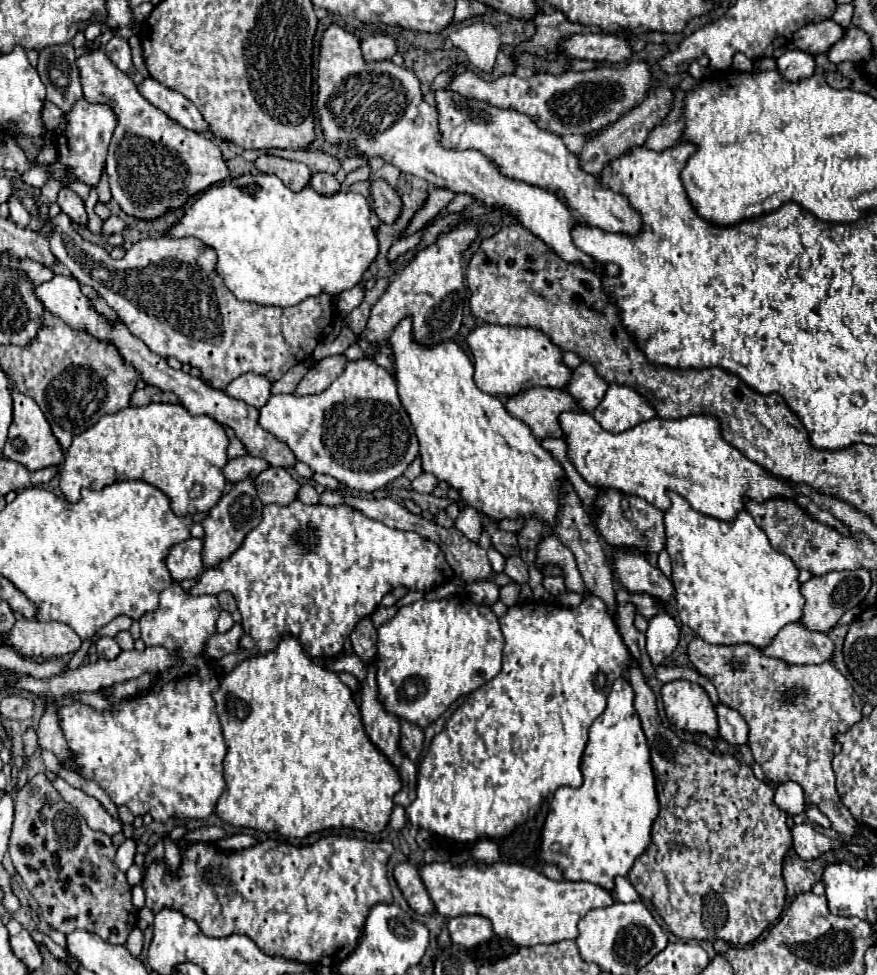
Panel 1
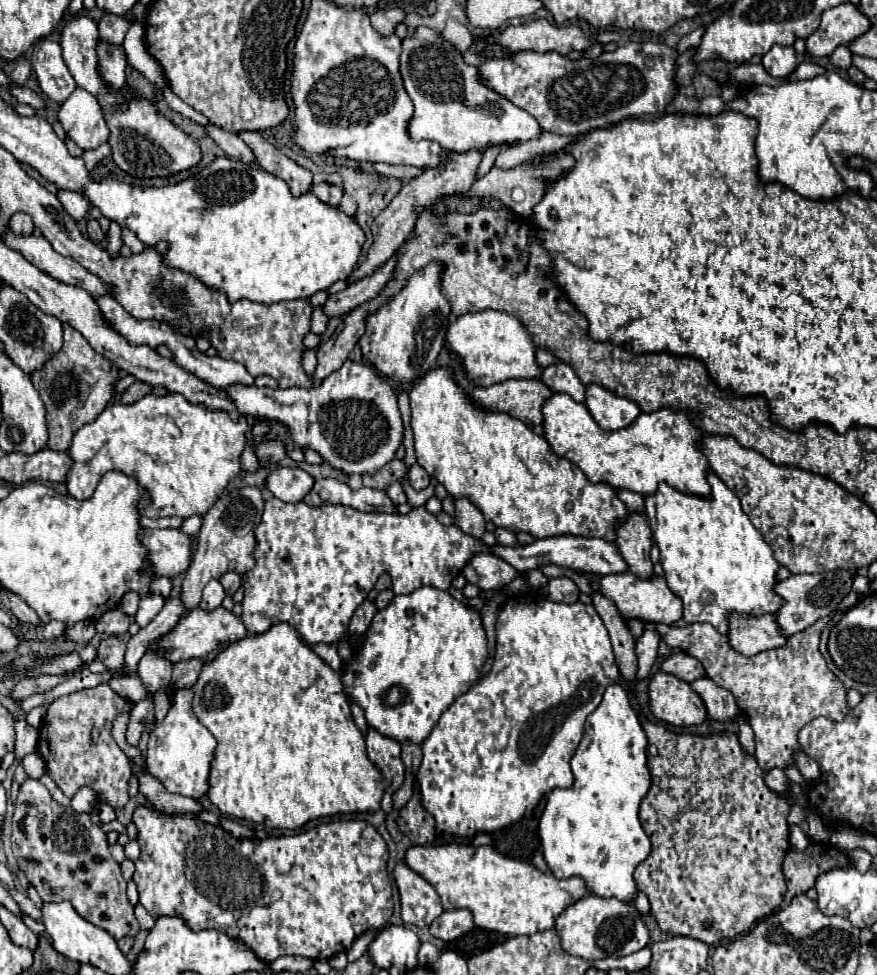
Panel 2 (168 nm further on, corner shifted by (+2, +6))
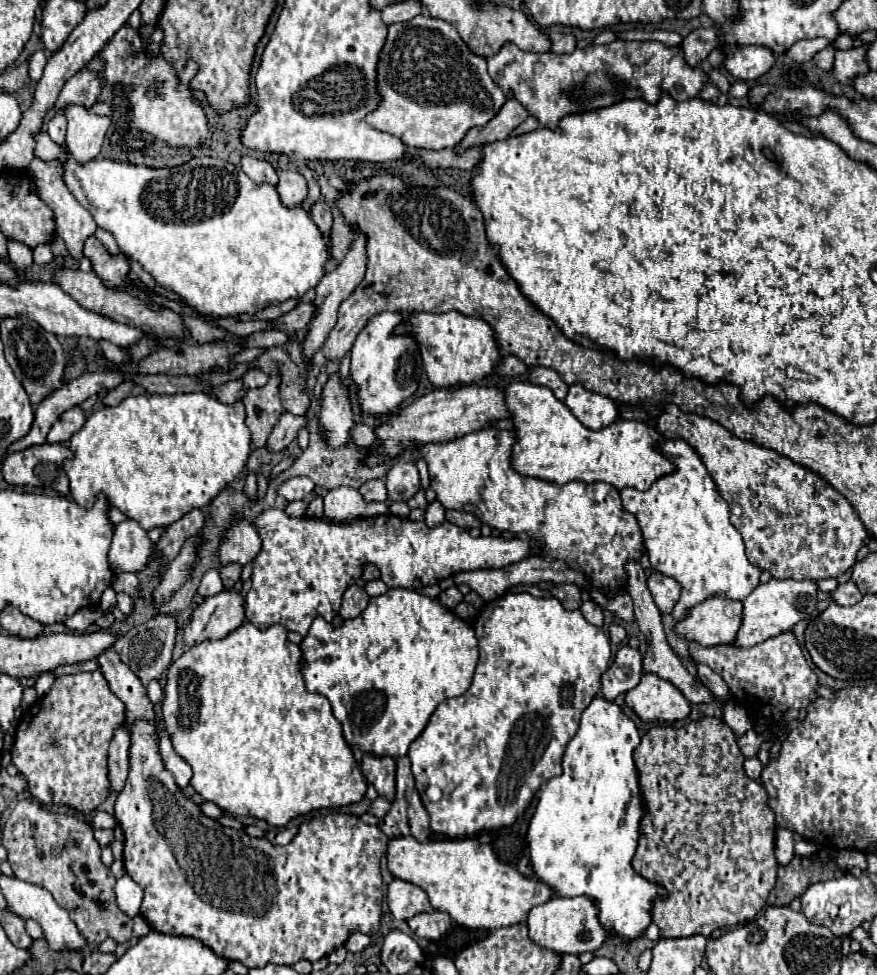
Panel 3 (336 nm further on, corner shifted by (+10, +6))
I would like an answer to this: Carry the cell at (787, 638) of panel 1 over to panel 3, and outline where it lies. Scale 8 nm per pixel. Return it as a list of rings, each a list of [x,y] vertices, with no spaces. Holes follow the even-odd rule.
[[[716,596],[692,606],[688,616],[674,624],[674,632],[702,646],[718,646],[734,642],[740,622],[742,602]]]

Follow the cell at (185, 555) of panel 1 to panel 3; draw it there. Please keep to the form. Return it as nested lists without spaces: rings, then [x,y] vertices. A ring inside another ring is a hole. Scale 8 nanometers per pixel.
[[[124,520],[120,524],[114,524],[114,536],[112,546],[108,554],[110,568],[120,572],[138,572],[154,554],[154,544],[148,538],[148,532],[134,520]]]

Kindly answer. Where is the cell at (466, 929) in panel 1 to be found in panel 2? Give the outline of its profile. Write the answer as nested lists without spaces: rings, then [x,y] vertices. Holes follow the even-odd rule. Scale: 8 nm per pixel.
[[[446,910],[430,924],[430,934],[444,942],[452,942],[474,928],[470,910]]]

